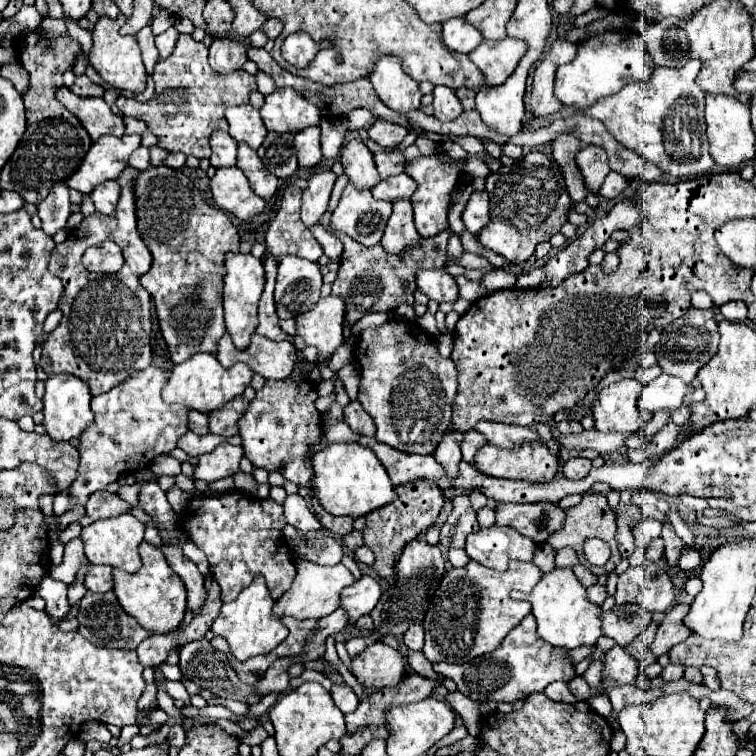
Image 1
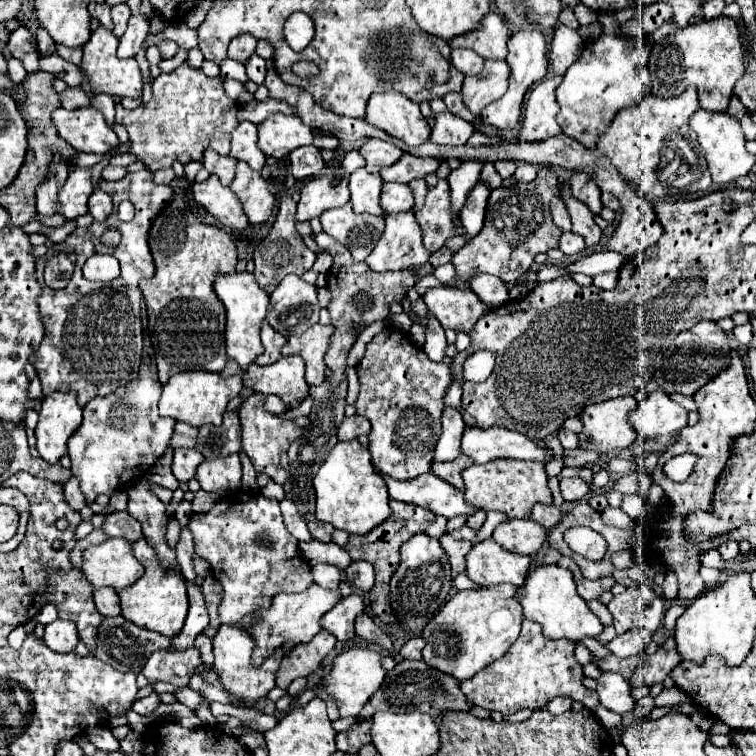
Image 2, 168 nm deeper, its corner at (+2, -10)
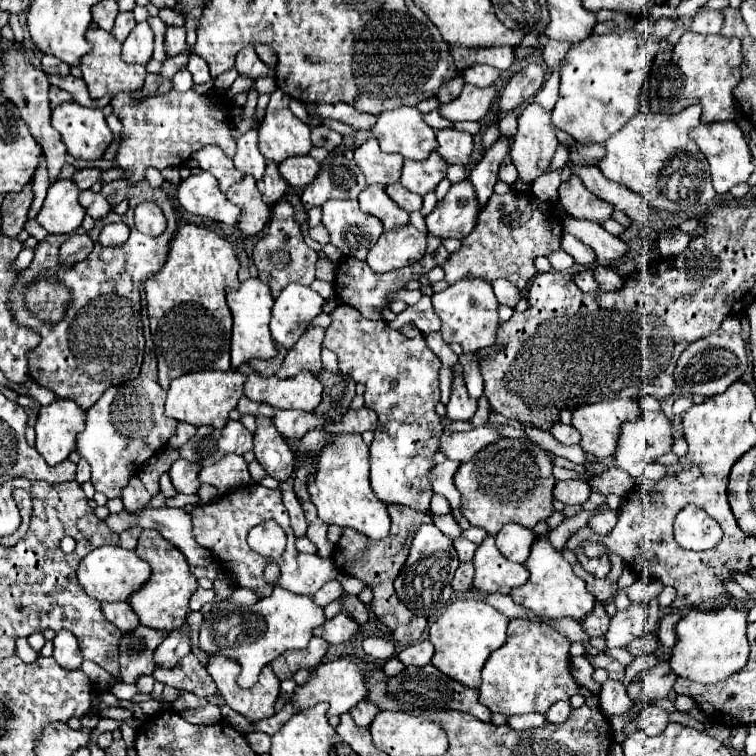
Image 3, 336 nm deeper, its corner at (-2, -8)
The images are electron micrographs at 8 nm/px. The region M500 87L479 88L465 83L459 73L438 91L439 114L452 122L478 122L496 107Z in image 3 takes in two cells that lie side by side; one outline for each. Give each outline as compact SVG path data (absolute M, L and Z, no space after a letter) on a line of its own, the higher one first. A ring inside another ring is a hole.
M459 73L454 79L451 79L449 83L442 85L440 91L438 91L438 101L441 105L448 105L451 101L455 101L455 98L459 96L459 93L462 92L464 87L464 79Z
M465 83L455 101L439 107L439 114L452 122L478 122L495 109L499 94L500 87L495 84L479 88Z

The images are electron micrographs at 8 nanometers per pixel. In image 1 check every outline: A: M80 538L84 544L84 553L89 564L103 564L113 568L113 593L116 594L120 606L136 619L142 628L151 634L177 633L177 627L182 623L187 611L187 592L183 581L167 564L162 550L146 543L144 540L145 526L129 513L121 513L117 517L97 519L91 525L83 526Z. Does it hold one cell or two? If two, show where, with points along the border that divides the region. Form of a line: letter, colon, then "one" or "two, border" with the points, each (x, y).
A: two, border (142, 539), (138, 545), (141, 562), (139, 568), (135, 572), (113, 568)

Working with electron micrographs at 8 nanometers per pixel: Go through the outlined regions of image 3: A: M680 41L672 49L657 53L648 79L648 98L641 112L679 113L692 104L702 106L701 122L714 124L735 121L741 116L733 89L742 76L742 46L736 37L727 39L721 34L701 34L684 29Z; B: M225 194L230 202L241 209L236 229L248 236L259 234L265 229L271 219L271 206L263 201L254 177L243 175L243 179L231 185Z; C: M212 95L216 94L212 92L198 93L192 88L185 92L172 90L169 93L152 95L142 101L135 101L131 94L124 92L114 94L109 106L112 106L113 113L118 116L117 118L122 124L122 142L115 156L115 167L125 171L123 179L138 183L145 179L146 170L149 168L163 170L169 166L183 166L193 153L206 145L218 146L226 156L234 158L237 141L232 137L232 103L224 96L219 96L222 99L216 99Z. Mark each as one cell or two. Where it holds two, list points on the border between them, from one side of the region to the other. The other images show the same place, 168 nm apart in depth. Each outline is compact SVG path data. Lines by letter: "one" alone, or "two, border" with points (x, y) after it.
A: one
B: one
C: one

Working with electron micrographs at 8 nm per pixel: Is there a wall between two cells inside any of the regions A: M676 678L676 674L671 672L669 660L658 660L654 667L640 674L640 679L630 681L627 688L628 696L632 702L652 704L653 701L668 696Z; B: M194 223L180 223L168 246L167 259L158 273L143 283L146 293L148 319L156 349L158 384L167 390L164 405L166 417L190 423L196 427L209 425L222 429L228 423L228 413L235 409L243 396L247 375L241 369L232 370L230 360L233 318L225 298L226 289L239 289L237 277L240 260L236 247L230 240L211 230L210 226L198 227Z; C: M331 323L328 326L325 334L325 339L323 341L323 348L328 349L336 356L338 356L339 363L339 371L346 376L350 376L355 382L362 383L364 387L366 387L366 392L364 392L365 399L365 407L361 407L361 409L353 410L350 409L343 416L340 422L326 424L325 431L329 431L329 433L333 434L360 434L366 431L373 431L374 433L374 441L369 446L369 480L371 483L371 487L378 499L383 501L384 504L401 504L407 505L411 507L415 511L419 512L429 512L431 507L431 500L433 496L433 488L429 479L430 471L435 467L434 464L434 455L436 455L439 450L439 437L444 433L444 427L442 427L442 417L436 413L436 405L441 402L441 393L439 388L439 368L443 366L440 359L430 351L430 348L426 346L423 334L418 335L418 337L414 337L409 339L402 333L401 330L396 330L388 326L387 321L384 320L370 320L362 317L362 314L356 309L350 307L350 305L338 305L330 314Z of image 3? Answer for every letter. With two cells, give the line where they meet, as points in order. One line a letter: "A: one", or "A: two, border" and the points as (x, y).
A: one
B: two, border (230, 369), (205, 369), (187, 372), (174, 378), (169, 383), (167, 390)
C: two, border (364, 408), (370, 408), (377, 417), (374, 431)

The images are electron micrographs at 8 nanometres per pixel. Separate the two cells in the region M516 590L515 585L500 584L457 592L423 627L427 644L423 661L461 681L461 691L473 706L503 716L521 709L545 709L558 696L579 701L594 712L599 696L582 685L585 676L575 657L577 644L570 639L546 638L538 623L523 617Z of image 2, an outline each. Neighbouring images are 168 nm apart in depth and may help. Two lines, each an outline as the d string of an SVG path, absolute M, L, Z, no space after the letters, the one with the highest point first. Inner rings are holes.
M500 584L457 592L423 627L422 638L427 644L422 653L423 661L463 682L502 658L518 639L525 619L516 600L516 590L515 585Z
M522 620L518 639L502 658L478 671L470 680L461 682L461 691L473 706L480 706L490 712L512 715L521 709L535 712L547 707L555 697L563 696L579 701L584 708L595 711L599 705L598 692L582 685L583 666L575 657L576 643L570 639L548 639L535 621Z

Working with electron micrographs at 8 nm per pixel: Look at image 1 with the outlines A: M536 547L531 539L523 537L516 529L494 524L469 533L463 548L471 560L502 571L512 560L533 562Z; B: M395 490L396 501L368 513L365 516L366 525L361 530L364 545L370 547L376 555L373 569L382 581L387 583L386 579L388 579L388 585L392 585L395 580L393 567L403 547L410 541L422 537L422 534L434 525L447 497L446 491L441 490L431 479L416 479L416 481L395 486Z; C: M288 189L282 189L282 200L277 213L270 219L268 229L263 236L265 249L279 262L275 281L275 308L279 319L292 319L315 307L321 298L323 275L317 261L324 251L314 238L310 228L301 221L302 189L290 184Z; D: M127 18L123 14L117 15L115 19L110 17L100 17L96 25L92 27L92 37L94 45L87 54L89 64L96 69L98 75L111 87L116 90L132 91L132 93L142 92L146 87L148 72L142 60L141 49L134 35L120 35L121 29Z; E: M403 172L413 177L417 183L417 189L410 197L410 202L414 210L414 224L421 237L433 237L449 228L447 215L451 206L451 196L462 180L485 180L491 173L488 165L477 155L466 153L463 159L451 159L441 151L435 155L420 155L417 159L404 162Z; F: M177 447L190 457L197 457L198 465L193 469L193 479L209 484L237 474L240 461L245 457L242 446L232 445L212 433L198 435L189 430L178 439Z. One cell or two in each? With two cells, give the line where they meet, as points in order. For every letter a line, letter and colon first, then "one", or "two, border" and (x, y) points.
A: one
B: one
C: two, border (279, 262), (288, 253), (316, 262)
D: one
E: one
F: two, border (225, 440), (222, 440), (210, 451), (201, 454), (197, 458)

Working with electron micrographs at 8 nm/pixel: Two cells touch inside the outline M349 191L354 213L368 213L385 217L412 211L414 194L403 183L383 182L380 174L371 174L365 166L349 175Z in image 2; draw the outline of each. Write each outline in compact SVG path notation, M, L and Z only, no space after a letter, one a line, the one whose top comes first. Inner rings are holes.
M365 166L349 175L349 191L354 213L368 213L385 217L387 213L380 205L383 179L380 174L371 174Z
M383 182L380 205L387 214L412 211L414 194L410 186L403 183Z

